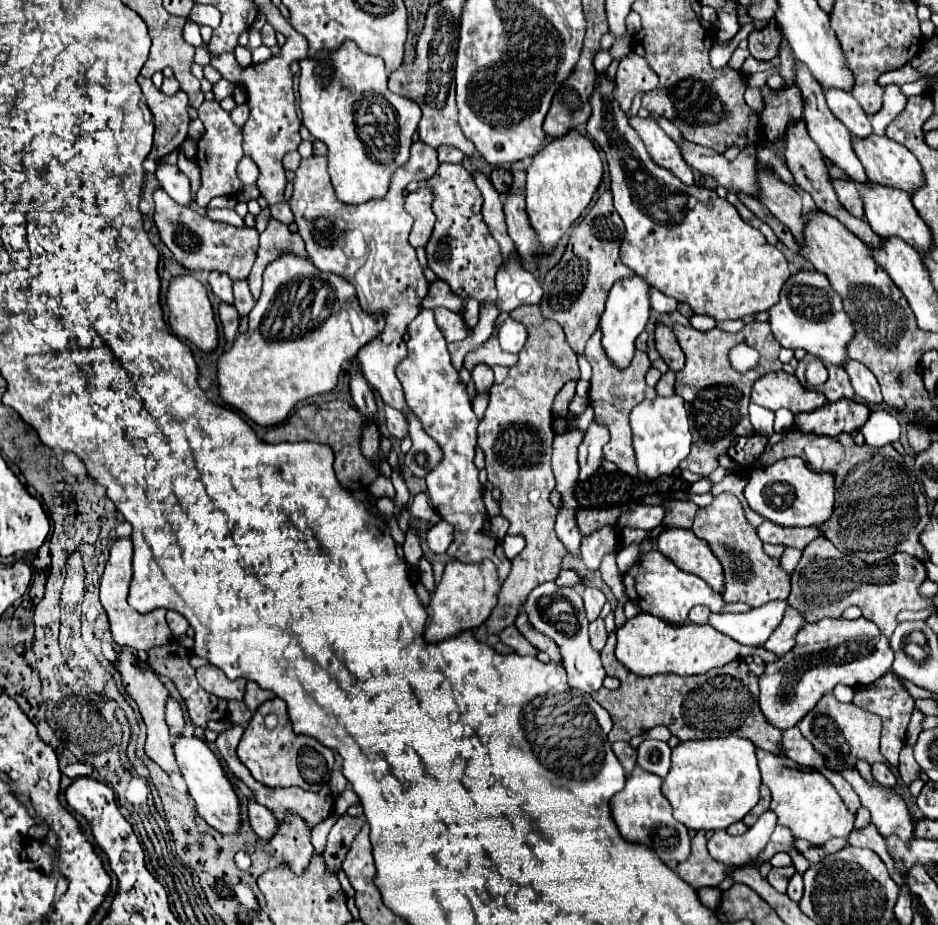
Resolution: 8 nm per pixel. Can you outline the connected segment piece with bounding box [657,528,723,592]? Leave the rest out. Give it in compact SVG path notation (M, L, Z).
M663 530L657 536L657 550L677 568L701 576L713 590L723 592L723 568L719 566L719 560L711 554L711 548L701 538L691 534L691 530Z

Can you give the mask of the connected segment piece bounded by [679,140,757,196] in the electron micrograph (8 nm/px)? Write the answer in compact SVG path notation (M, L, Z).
M683 142L683 146L679 146L683 160L693 168L699 170L703 174L713 176L721 186L725 186L727 190L743 190L745 194L755 196L757 194L757 182L755 182L755 170L757 170L757 160L755 160L755 144L747 144L741 154L729 162L723 154L711 150L711 148L703 148L697 146L693 142Z

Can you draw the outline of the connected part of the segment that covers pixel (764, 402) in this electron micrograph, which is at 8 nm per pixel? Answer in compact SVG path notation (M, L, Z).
M769 372L753 384L751 402L773 412L779 408L787 408L793 414L801 414L821 408L827 402L827 398L815 390L803 390L799 380L791 374Z

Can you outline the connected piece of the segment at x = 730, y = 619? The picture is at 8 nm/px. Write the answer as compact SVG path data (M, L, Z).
M773 600L745 614L711 614L709 624L739 644L765 644L783 619L787 600Z

